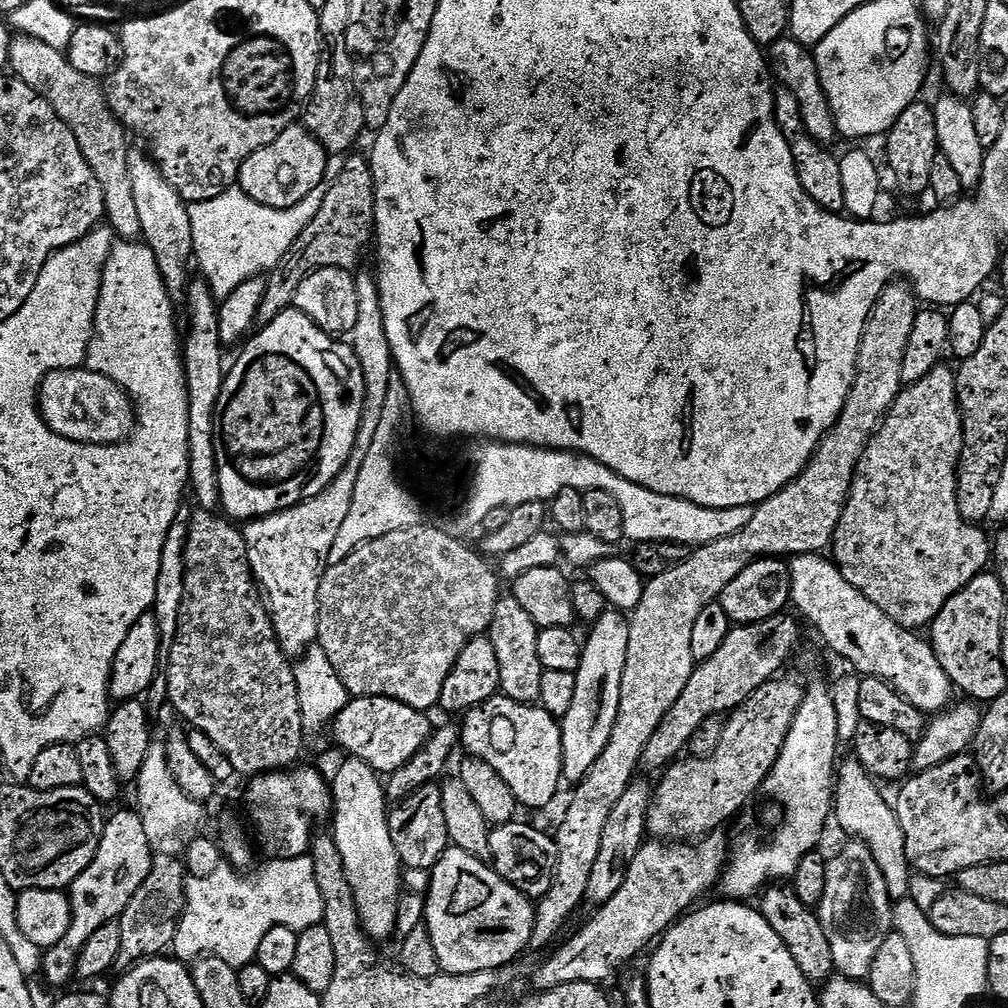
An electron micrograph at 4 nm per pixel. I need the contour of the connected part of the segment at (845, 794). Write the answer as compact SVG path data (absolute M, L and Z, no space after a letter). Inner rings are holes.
M848 758L837 767L833 793L833 817L851 839L863 843L874 854L882 876L886 880L887 894L895 902L909 895L912 867L905 854L905 835L898 826L895 809L876 790L873 777L855 758Z

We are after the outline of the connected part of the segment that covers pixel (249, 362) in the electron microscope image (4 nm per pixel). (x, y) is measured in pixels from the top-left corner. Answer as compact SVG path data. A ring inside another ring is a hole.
M295 310L278 314L278 318L274 318L274 322L263 325L259 331L260 333L256 337L253 335L243 345L245 348L241 350L240 357L233 364L231 361L224 377L224 385L220 391L216 417L214 418L214 442L216 443L220 502L223 511L236 522L257 520L260 516L269 516L275 512L293 508L294 505L301 504L304 500L322 494L322 490L326 490L326 486L330 486L330 482L334 482L336 475L344 469L350 454L354 450L358 438L358 426L364 409L364 375L351 343L329 336L313 320L306 318L306 314Z

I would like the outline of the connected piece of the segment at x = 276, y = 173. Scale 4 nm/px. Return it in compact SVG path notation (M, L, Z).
M287 128L282 130L282 134L278 134L278 138L274 138L274 142L270 142L270 146L260 148L250 154L250 158L246 158L246 162L240 167L238 187L262 206L289 208L302 202L302 198L306 198L306 194L310 194L314 186L324 183L329 155L308 133L307 128Z

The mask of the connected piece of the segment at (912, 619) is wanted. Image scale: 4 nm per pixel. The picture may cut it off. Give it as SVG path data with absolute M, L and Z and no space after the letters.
M944 366L934 367L920 381L901 391L876 433L868 439L852 475L842 518L832 535L830 556L842 578L874 602L882 614L888 614L909 630L927 629L942 606L989 567L994 552L990 536L983 532L985 529L969 524L958 510L956 467L960 464L963 445L956 372Z

